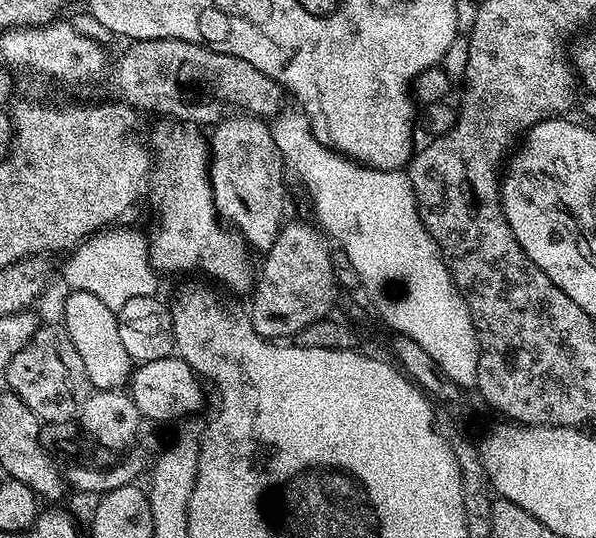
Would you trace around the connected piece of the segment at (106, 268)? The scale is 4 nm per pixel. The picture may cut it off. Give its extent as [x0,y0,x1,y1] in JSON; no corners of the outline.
[63,227,160,311]

